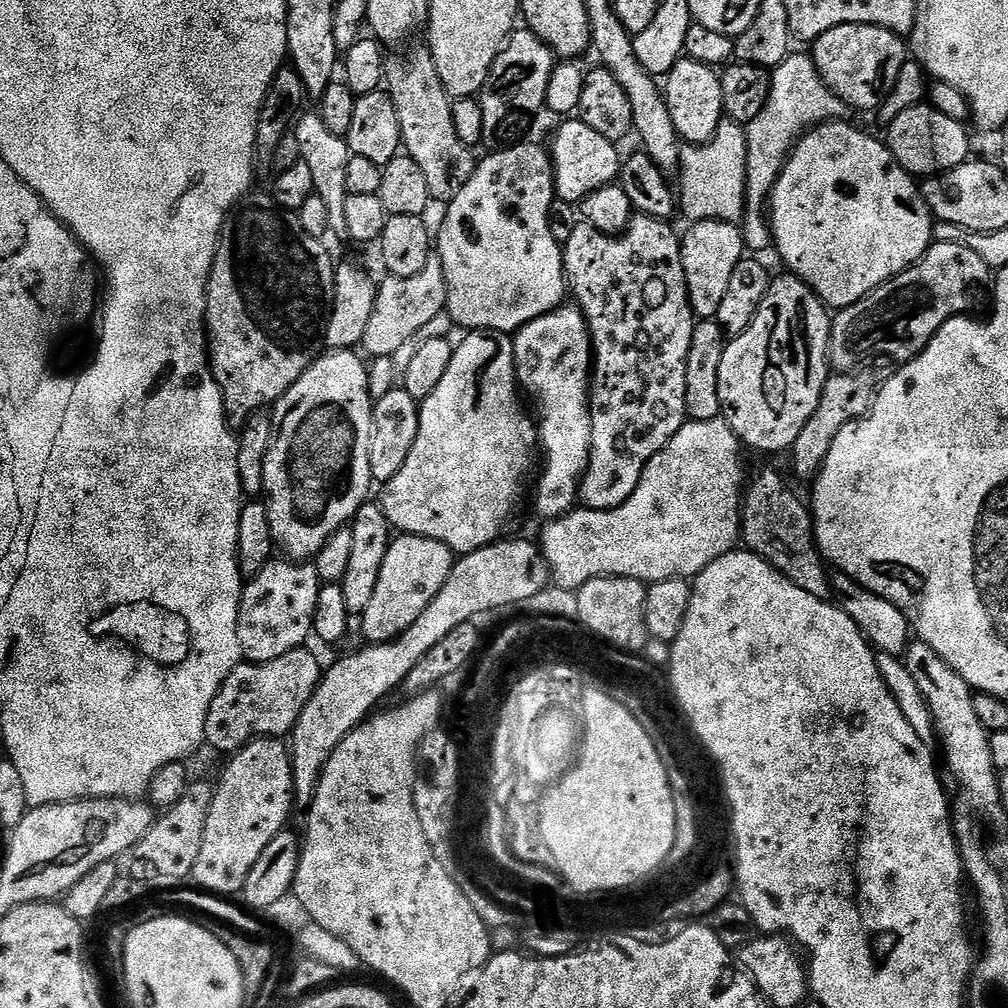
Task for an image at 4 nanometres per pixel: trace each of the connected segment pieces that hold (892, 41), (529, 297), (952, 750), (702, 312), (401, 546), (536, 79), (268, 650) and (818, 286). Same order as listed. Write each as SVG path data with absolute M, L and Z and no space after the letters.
M847 24L826 30L811 45L810 55L817 66L822 82L854 110L879 109L898 82L902 66L910 58L905 37L895 36L890 30L869 24Z
M516 144L513 148L504 148L501 152L492 152L485 160L481 159L476 165L474 174L462 190L453 200L447 201L448 213L444 216L444 221L440 224L440 236L435 237L434 248L442 262L444 271L444 281L448 291L448 302L446 311L452 318L453 325L464 327L464 330L473 328L489 328L495 332L515 333L517 328L526 326L534 318L544 316L548 312L553 312L555 308L561 307L565 303L566 297L566 277L564 275L564 254L561 241L556 241L556 236L552 233L552 204L556 200L556 183L552 173L552 157L549 149L540 144Z
M919 642L909 643L903 657L906 670L910 670L926 706L930 706L932 722L936 727L936 740L944 747L944 760L960 787L960 800L972 816L985 816L992 820L1002 812L1000 782L994 762L990 758L990 733L974 712L974 689L954 671L930 646Z
M698 220L687 225L688 233L683 233L680 241L682 254L682 270L686 270L686 286L692 307L692 315L700 320L715 320L718 308L722 306L722 298L730 286L730 277L734 274L734 266L745 259L744 233L735 223L727 220Z
M400 534L393 539L386 550L386 562L382 562L382 572L378 574L378 584L374 586L374 596L370 598L370 606L362 614L364 620L364 636L368 644L385 644L388 640L395 640L403 634L430 602L442 590L446 578L452 573L454 554L442 542L425 536L409 536Z
M527 28L513 31L478 93L485 141L502 139L511 124L524 124L539 108L545 107L547 86L555 65L555 53L533 32Z
M273 558L243 585L238 610L240 655L253 664L274 662L290 650L303 648L313 635L314 610L322 587L315 563Z
M852 122L820 124L817 128L805 133L803 139L793 148L787 163L784 164L784 170L770 197L770 227L773 232L775 251L780 251L780 256L784 259L785 266L788 267L785 269L812 287L817 296L832 310L843 310L850 307L851 304L864 300L874 289L881 288L885 282L893 280L895 276L917 264L934 242L934 217L924 200L921 185L896 161L894 154L883 139L875 140L870 133L863 132L854 125L855 123Z

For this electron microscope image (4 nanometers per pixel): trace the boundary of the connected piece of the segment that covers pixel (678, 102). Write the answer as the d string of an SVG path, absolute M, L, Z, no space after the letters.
M682 58L668 71L662 91L679 139L688 146L707 144L725 119L722 86L717 69Z

